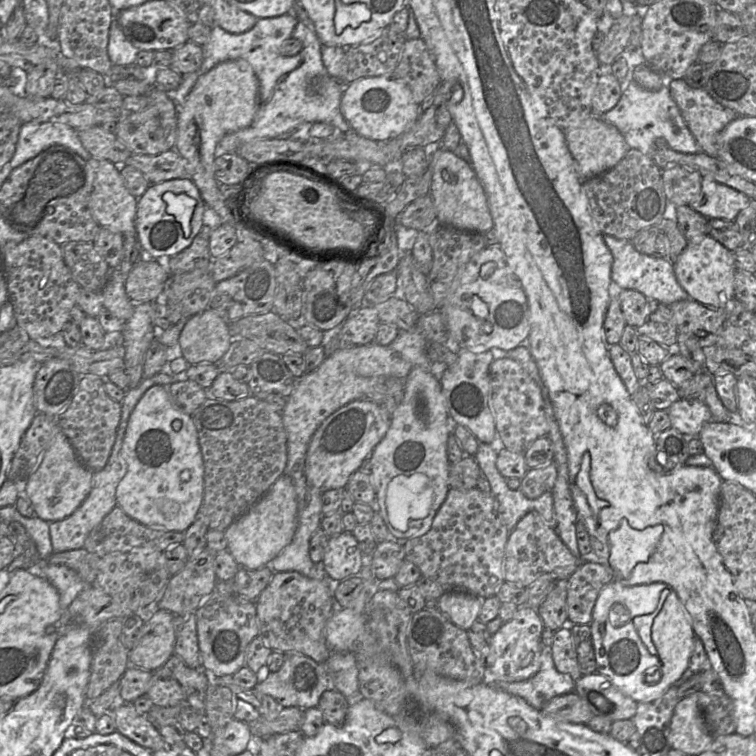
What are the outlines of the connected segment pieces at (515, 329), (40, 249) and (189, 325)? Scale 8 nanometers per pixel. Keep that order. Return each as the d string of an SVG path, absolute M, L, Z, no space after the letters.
M500 245L486 246L472 256L455 277L440 311L445 315L448 329L444 346L456 354L460 349L481 353L494 347L510 351L528 340L527 296L521 281L509 269Z
M39 235L28 236L19 243L9 241L3 248L2 263L8 300L13 306L17 327L24 330L31 340L54 338L59 335L69 321L71 308L77 304L80 288L64 261L61 245Z
M207 309L189 318L180 334L179 345L190 365L213 363L219 366L231 340L229 323L216 311Z

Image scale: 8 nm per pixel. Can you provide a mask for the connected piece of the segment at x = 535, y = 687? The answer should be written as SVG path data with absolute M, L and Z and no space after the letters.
M543 646L541 667L531 678L516 682L503 681L486 668L483 683L519 696L539 710L552 698L572 693L575 690L575 681L569 675L556 669L549 646Z

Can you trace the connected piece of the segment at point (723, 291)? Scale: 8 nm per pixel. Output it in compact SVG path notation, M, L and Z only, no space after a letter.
M709 235L700 240L688 242L687 247L675 260L673 266L678 283L691 300L708 308L723 308L735 297L734 275L736 268L732 252Z

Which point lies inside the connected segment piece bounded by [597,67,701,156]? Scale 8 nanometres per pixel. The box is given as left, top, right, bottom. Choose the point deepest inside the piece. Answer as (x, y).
(642, 116)

